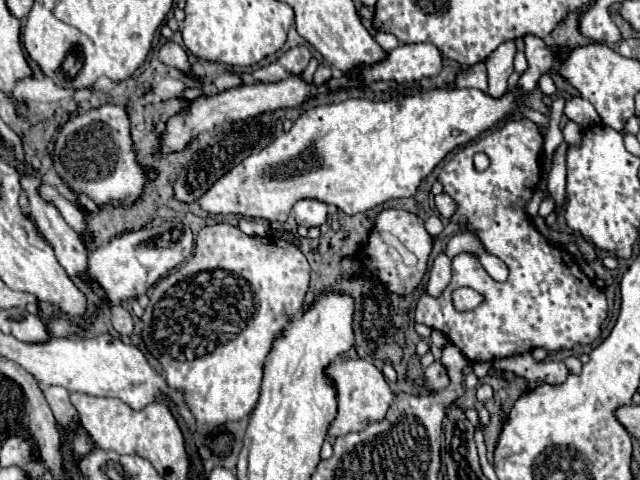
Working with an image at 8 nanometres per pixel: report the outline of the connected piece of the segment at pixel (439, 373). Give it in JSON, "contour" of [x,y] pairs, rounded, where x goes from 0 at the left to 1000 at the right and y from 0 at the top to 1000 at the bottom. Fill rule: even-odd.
{"contour":[[[678,754],[663,771],[663,808],[669,817],[684,817],[684,813],[694,813],[697,804],[700,804],[700,783],[688,754]]]}

